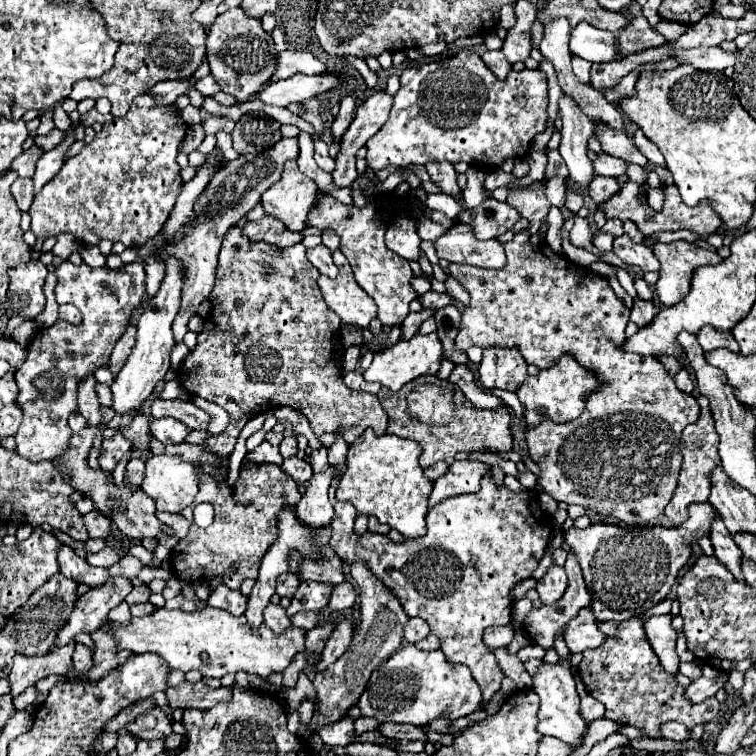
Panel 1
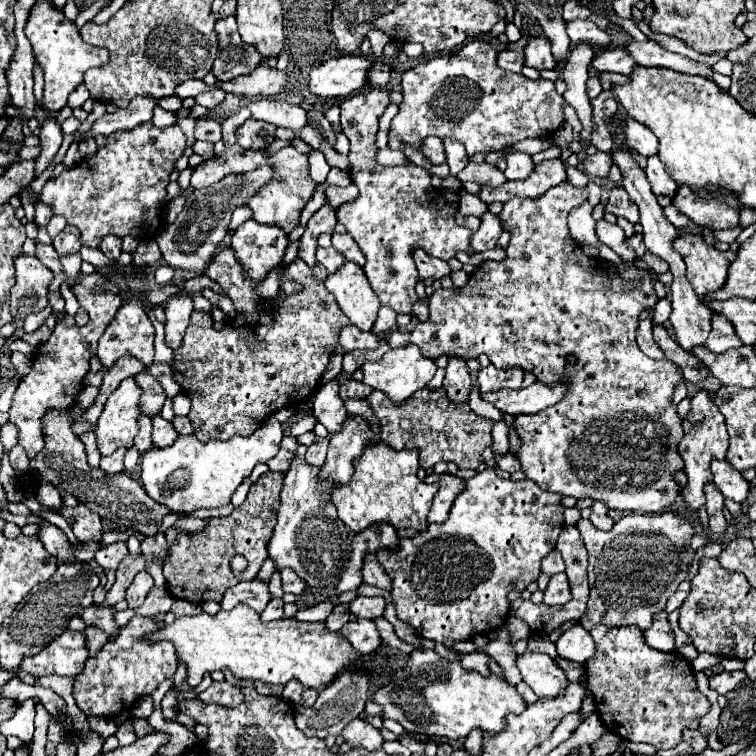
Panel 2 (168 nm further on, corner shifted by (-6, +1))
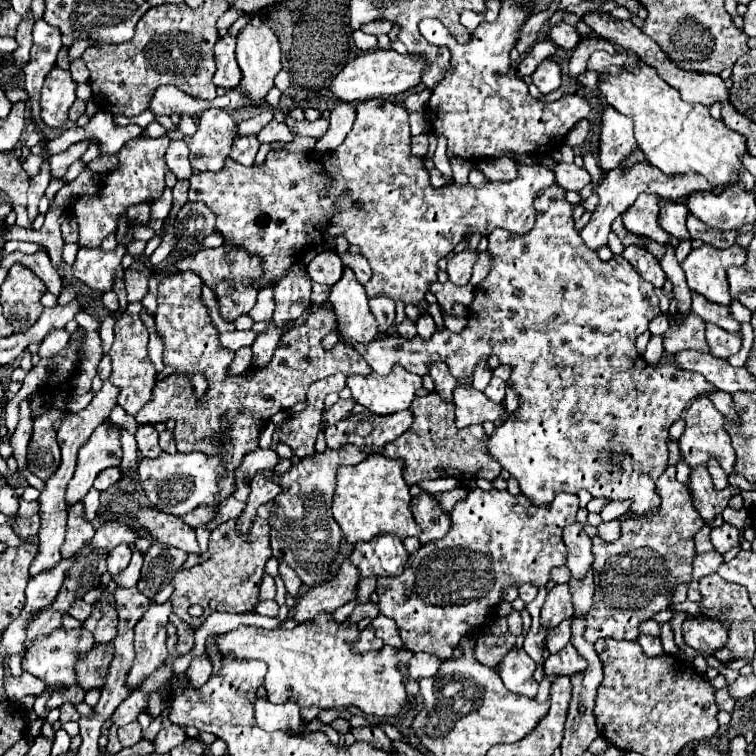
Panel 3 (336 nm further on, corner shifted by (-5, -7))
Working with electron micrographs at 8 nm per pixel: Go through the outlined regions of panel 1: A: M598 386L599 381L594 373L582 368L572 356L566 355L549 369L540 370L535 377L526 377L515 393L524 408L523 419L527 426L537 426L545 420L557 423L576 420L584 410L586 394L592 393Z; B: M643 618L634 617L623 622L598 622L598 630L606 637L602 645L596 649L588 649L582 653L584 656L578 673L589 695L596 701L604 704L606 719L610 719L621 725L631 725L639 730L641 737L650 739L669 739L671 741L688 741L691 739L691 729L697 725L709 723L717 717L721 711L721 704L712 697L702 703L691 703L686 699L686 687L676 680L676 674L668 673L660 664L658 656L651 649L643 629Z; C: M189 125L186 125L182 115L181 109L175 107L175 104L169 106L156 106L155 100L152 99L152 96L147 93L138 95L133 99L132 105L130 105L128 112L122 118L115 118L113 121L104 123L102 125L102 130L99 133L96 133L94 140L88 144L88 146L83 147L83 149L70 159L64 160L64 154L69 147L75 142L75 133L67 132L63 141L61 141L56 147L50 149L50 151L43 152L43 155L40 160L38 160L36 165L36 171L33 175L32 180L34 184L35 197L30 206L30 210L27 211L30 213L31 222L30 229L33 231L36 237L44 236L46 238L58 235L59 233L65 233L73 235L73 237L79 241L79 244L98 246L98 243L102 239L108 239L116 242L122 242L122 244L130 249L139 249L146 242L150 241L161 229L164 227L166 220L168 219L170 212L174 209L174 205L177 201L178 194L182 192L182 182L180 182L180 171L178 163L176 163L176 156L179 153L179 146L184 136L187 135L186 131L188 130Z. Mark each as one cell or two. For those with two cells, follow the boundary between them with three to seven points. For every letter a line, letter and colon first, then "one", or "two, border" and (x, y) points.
A: one
B: two, border (690, 730), (682, 723), (671, 720), (660, 727), (662, 737)
C: two, border (65, 161), (51, 177), (36, 193)

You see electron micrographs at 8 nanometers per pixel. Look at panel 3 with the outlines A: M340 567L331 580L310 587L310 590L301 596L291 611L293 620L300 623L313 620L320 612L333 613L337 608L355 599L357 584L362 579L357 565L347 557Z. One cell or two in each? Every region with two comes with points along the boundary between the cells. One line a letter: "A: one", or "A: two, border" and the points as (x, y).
A: one

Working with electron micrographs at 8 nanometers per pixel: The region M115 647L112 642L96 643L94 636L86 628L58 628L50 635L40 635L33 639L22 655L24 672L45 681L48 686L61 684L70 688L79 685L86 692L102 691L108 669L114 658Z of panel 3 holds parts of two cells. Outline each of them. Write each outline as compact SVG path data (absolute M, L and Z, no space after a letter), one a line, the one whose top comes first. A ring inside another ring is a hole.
M58 628L58 630L50 632L50 635L40 635L38 639L32 640L31 645L26 647L24 655L22 655L22 669L45 681L48 686L60 683L64 687L70 688L76 685L75 663L78 663L80 656L90 651L95 643L94 636L86 628Z
M112 642L109 643L95 643L94 647L90 648L90 651L80 656L78 663L75 663L75 677L76 685L81 686L86 692L91 690L102 691L105 678L108 674L108 669L114 658L115 647Z

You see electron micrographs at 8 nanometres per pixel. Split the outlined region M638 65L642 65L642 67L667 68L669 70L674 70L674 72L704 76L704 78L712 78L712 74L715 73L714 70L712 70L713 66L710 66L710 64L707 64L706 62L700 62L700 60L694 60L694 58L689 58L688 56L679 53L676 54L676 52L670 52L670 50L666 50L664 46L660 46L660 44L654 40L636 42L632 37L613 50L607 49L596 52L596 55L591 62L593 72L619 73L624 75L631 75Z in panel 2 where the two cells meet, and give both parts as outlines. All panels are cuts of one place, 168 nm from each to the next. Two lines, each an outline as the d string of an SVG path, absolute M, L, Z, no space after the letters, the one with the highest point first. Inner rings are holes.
M630 37L627 42L613 50L603 50L596 52L594 59L592 59L591 67L593 72L601 73L619 73L624 75L631 75L638 63L633 61L632 56L629 55L627 46L632 44L634 38Z
M654 40L632 41L632 44L627 46L627 50L633 61L642 67L667 68L674 70L674 72L704 76L704 78L712 78L712 74L715 73L710 64L679 53L676 54L676 52L670 52Z

